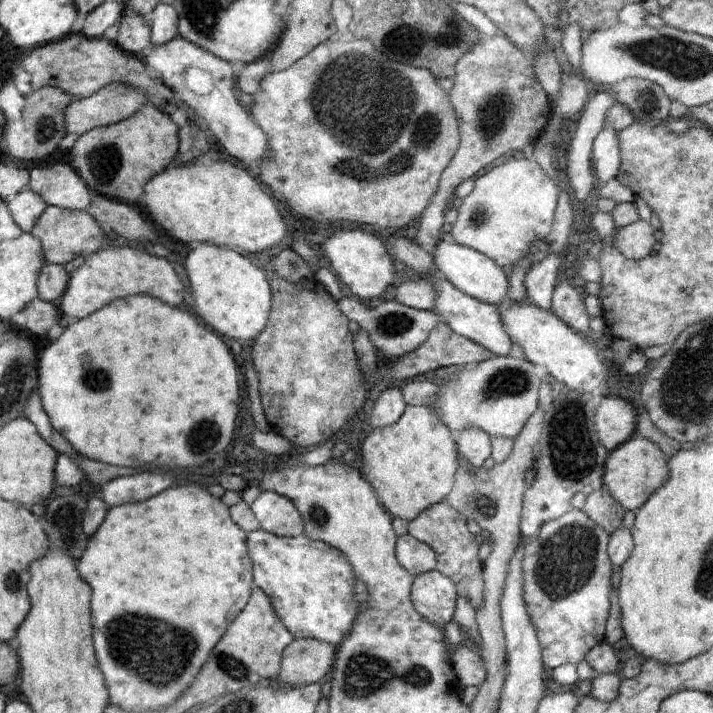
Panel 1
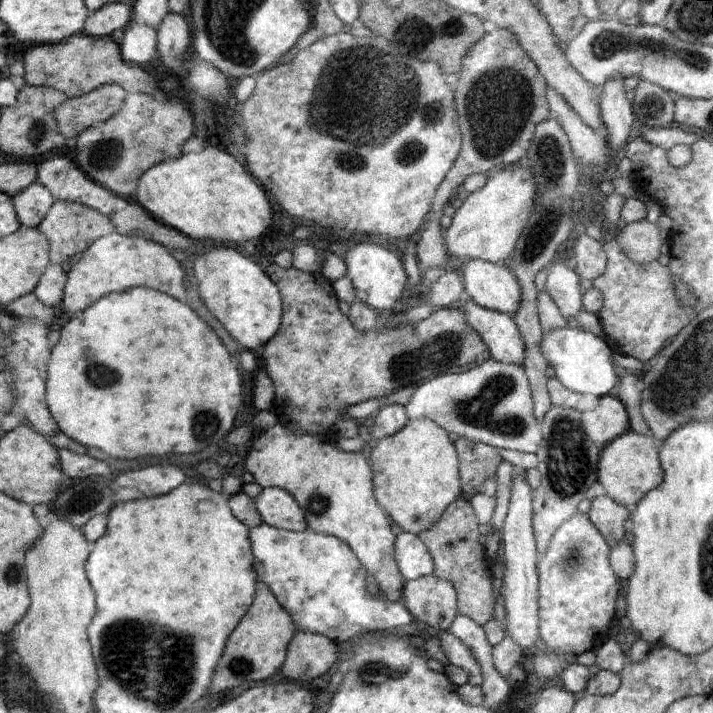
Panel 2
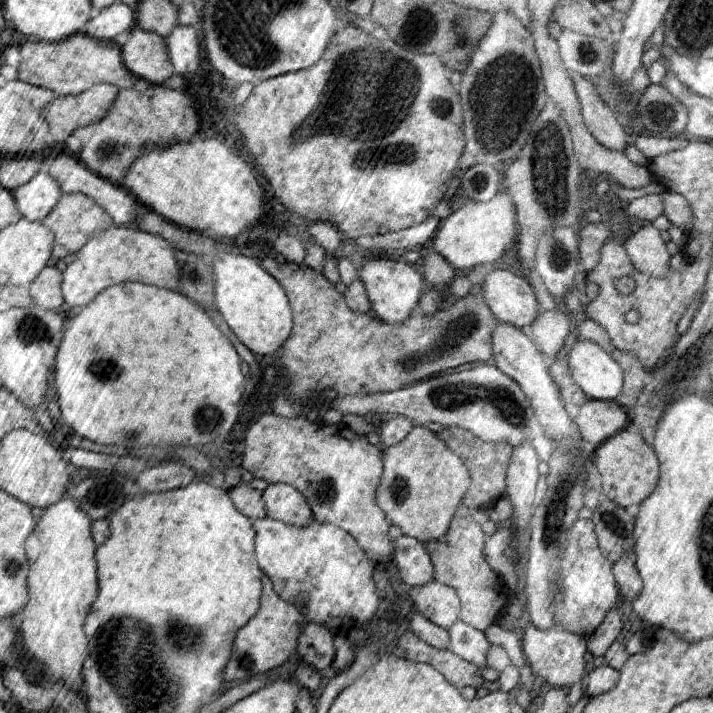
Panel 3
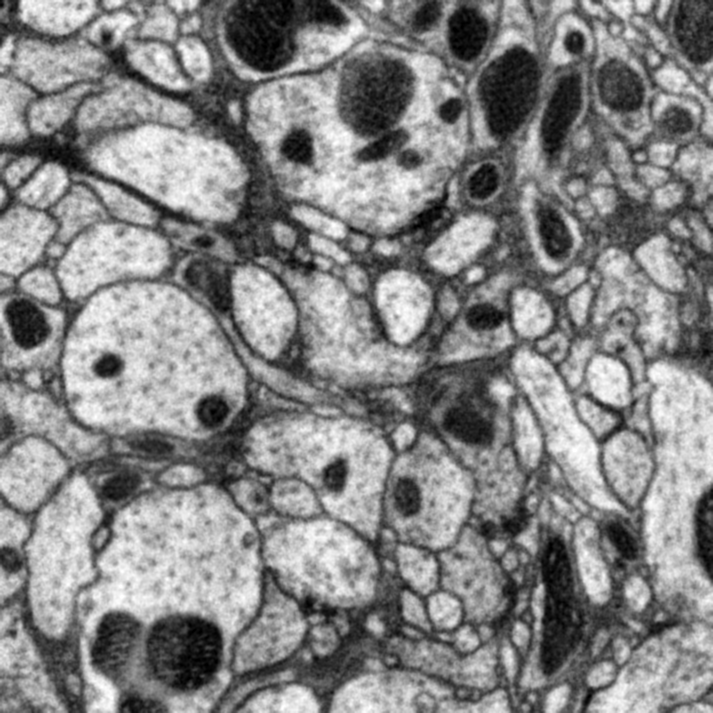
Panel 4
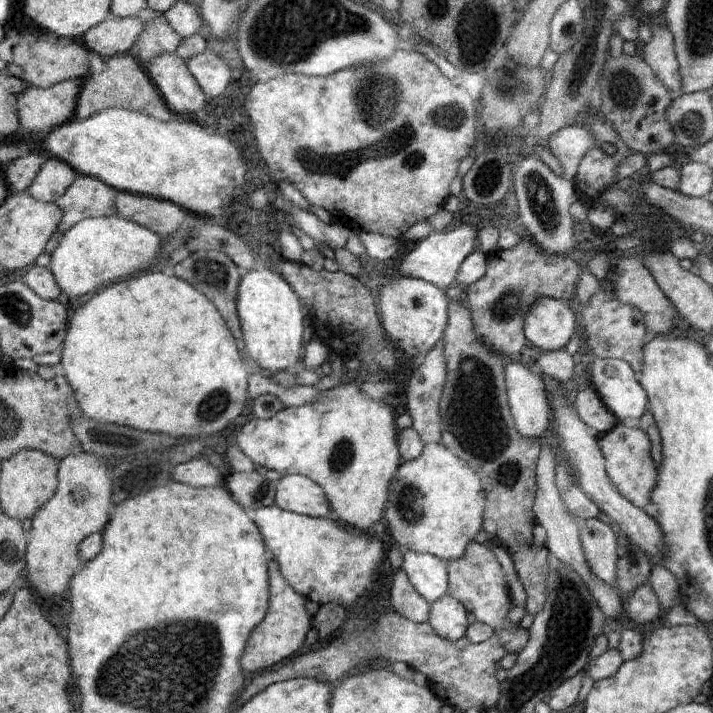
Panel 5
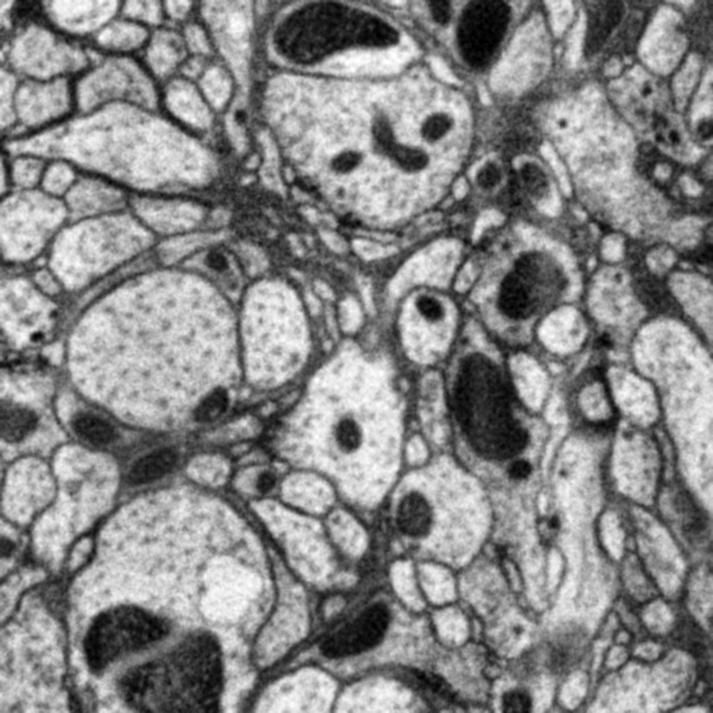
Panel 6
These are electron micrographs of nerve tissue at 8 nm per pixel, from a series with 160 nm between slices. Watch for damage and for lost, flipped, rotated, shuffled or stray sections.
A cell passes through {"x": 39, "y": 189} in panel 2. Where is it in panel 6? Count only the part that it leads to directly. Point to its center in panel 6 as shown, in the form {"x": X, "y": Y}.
{"x": 60, "y": 177}

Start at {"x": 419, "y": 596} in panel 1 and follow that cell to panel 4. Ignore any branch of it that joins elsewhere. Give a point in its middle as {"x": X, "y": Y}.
{"x": 446, "y": 611}

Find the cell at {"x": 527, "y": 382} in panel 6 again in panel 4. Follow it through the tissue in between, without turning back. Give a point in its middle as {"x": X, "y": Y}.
{"x": 528, "y": 435}

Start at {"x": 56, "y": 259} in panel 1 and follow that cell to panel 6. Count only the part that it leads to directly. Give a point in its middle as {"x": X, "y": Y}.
{"x": 91, "y": 196}

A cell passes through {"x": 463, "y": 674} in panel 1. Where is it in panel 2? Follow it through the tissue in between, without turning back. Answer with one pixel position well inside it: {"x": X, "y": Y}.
{"x": 458, "y": 655}

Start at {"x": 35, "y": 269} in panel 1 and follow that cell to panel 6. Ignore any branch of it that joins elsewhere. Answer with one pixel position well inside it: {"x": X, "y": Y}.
{"x": 27, "y": 219}

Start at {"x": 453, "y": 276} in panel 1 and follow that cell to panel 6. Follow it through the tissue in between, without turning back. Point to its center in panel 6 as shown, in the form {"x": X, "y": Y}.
{"x": 563, "y": 333}

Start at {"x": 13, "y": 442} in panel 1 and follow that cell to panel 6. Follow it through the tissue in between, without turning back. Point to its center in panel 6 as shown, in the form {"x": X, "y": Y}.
{"x": 28, "y": 491}

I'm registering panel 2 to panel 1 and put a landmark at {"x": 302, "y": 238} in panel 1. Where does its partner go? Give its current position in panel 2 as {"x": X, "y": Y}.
{"x": 302, "y": 238}

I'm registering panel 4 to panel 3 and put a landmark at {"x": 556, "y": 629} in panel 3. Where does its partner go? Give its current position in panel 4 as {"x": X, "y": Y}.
{"x": 556, "y": 629}

